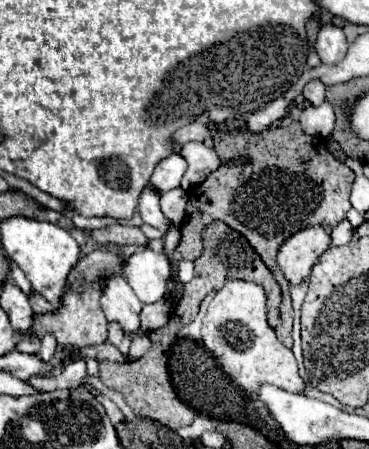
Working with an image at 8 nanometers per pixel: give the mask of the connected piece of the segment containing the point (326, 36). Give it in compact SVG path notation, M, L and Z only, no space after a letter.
M326 24L320 28L318 40L316 40L316 52L324 64L330 64L330 66L338 64L344 58L346 50L348 50L348 44L342 28L334 24Z

